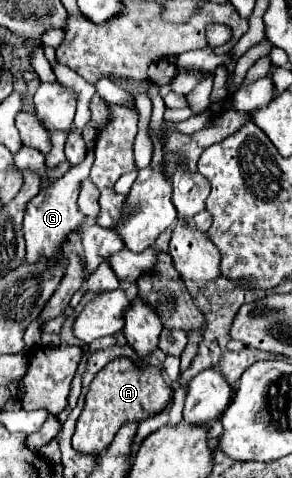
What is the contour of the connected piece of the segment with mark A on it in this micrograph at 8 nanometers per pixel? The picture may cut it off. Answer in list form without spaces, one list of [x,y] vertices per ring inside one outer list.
[[[117,358],[99,370],[89,386],[85,406],[73,434],[73,448],[79,454],[97,456],[105,452],[119,426],[125,422],[143,422],[165,410],[169,402],[171,386],[163,380],[163,372],[157,368],[139,368],[129,358]]]

